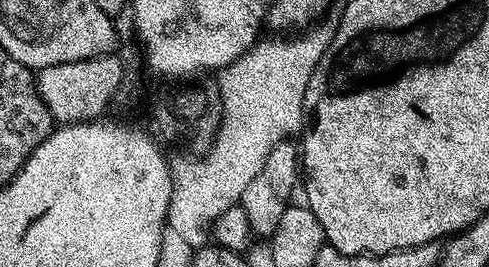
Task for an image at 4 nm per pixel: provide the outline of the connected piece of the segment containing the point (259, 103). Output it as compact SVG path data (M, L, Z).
M318 21L292 36L277 36L274 42L258 41L257 45L253 46L244 57L237 58L228 71L229 79L220 83L223 112L221 113L221 127L213 146L203 158L190 160L188 157L181 156L178 162L172 163L173 196L169 205L167 226L178 231L194 248L210 245L210 227L214 220L223 216L227 208L240 203L243 192L247 192L247 184L251 184L251 180L259 176L259 168L263 168L267 156L271 156L271 148L275 148L275 144L302 133L303 123L307 118L305 109L307 84L311 84L311 76L319 60L323 60L337 31L336 21L325 21Z

